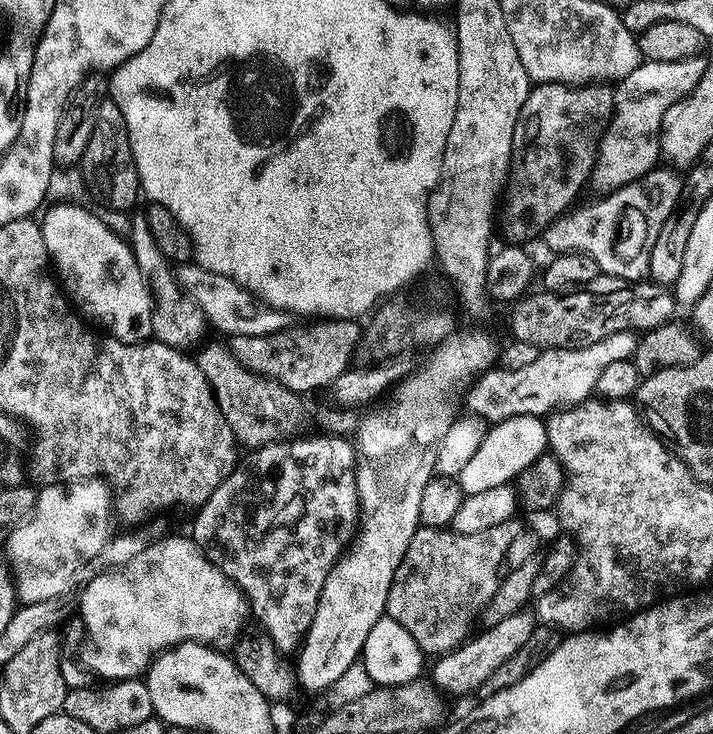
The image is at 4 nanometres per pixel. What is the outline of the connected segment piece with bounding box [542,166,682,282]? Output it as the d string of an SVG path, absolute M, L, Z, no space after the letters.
M657 166L642 178L601 195L593 204L573 207L552 221L542 233L552 250L581 252L594 258L597 269L620 282L640 282L648 276L650 250L680 197L682 176L668 166Z

